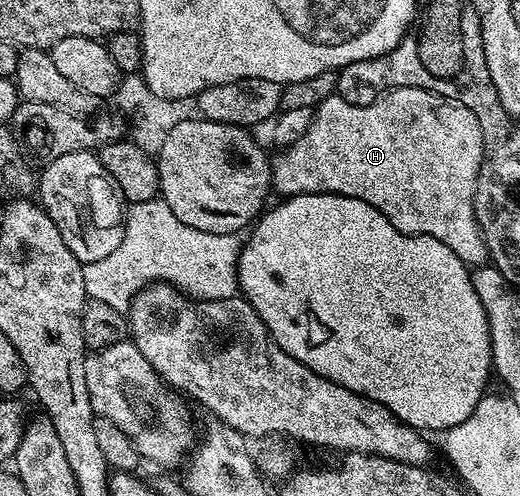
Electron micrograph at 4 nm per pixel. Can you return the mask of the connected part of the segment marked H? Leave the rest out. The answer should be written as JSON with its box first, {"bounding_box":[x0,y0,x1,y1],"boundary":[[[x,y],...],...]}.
{"bounding_box":[271,88,489,266],"boundary":[[[393,88],[367,106],[355,106],[343,97],[334,94],[326,98],[316,108],[311,126],[307,126],[307,134],[303,134],[303,138],[299,138],[299,142],[278,151],[276,155],[271,160],[273,166],[271,188],[276,195],[278,192],[278,197],[288,198],[291,196],[305,196],[308,192],[326,192],[336,196],[359,198],[363,202],[375,206],[375,210],[379,210],[379,214],[383,214],[383,218],[387,218],[387,222],[391,222],[391,226],[395,226],[395,230],[399,230],[404,236],[439,238],[439,242],[443,242],[443,246],[449,247],[467,266],[481,266],[489,260],[489,252],[485,248],[485,239],[481,233],[481,227],[478,226],[477,220],[473,216],[475,174],[481,169],[481,159],[485,157],[483,130],[479,130],[479,121],[476,120],[475,114],[471,114],[471,110],[467,110],[467,106],[463,106],[459,102],[448,100],[439,94],[428,92],[422,88]]]}

